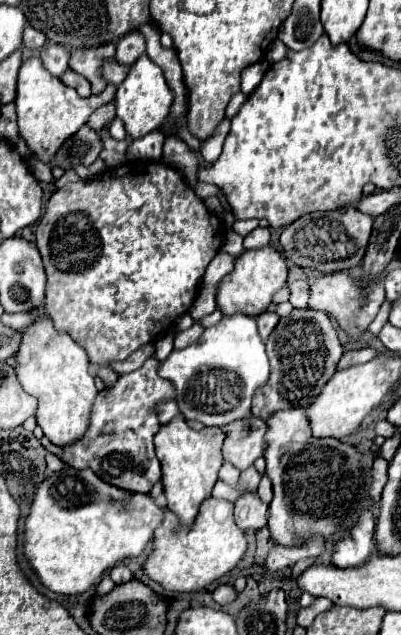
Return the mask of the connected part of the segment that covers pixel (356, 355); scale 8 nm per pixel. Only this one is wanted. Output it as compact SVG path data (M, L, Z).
M365 348L365 350L351 350L351 352L345 352L341 356L341 360L337 362L337 370L345 370L353 364L363 364L363 362L369 362L376 356L377 352L372 348Z

